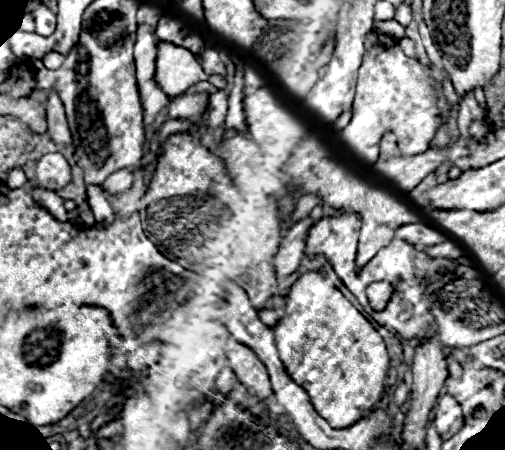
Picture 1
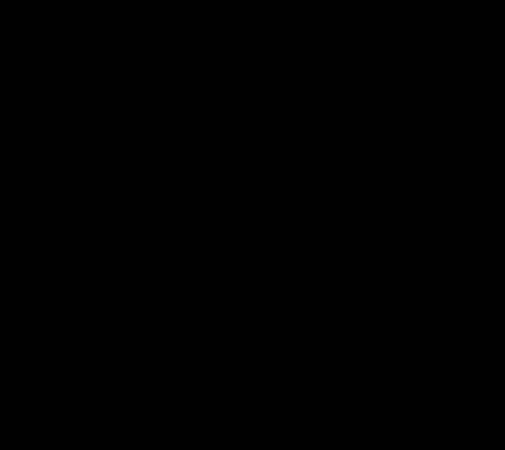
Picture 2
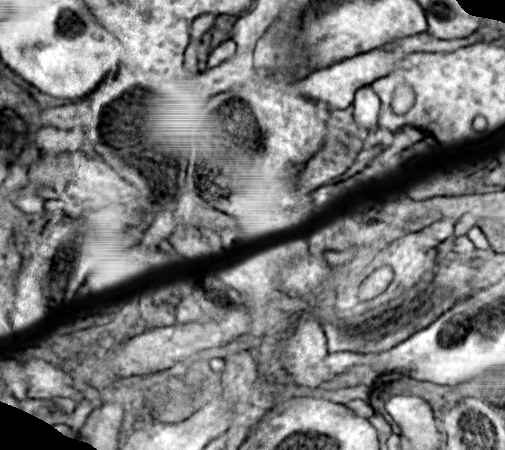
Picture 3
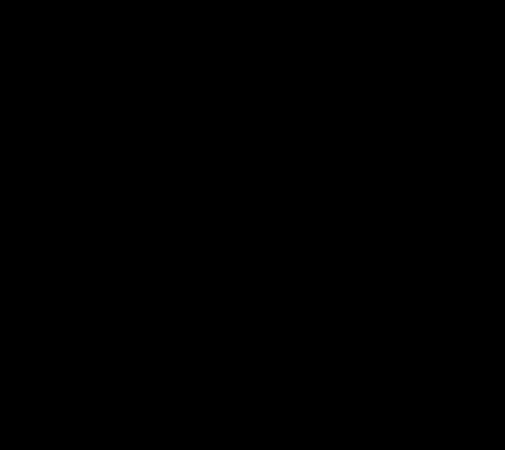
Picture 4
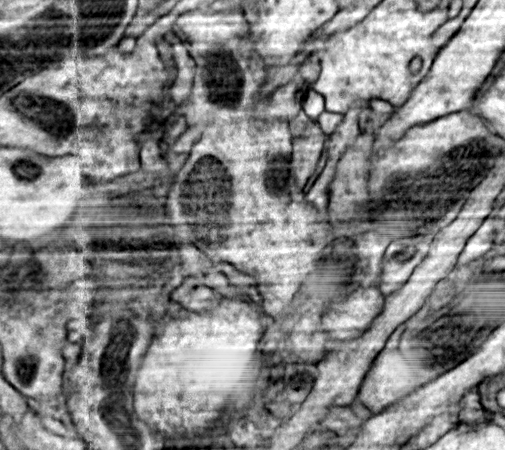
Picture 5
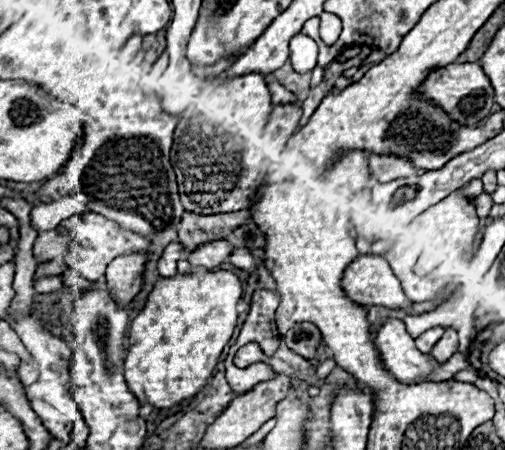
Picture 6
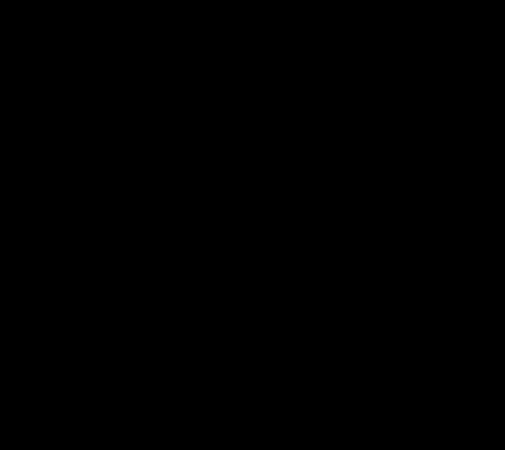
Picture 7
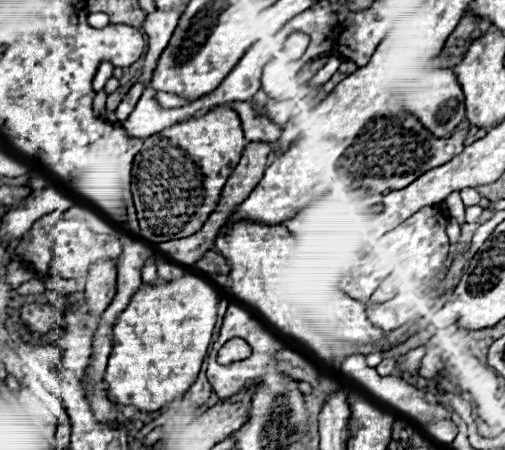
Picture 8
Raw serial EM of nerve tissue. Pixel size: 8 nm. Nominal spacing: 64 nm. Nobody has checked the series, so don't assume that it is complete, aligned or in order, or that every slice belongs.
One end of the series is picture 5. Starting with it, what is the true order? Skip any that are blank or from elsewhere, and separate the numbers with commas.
5, 3, 6, 8, 1

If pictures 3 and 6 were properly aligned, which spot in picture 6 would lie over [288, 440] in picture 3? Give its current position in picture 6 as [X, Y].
[408, 433]

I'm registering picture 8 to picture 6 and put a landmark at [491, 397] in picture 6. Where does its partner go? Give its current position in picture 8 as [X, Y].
[454, 418]

